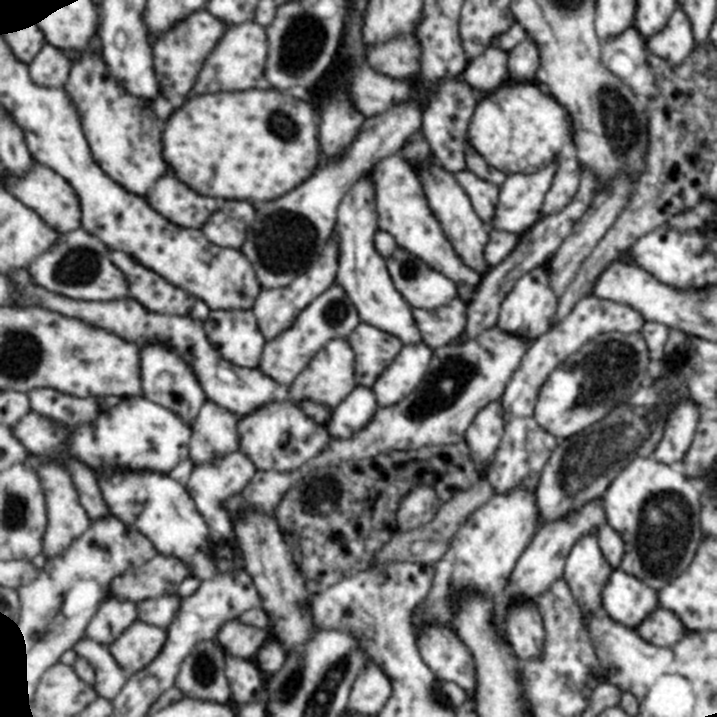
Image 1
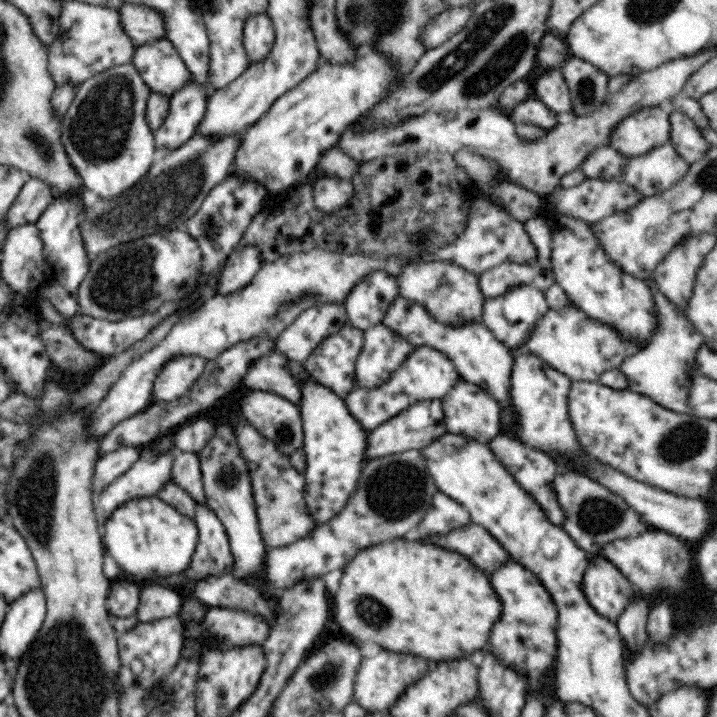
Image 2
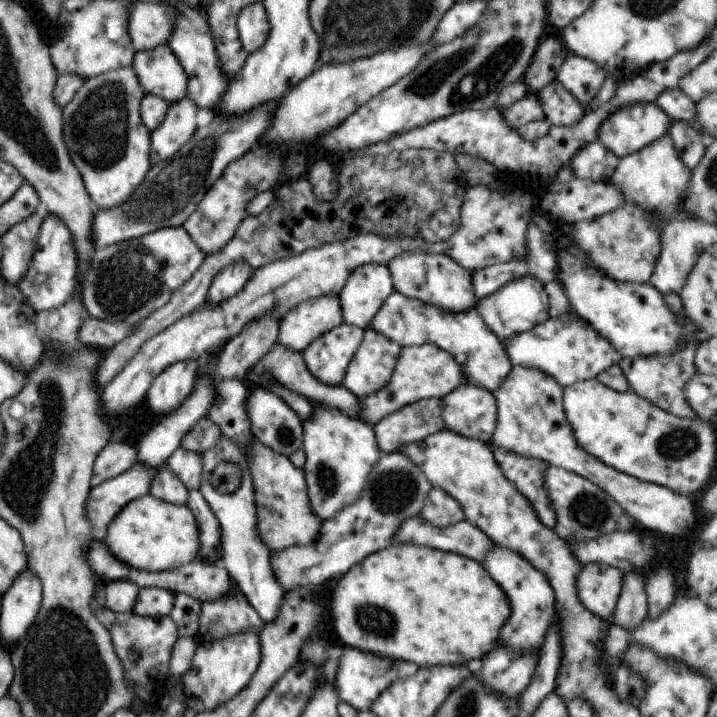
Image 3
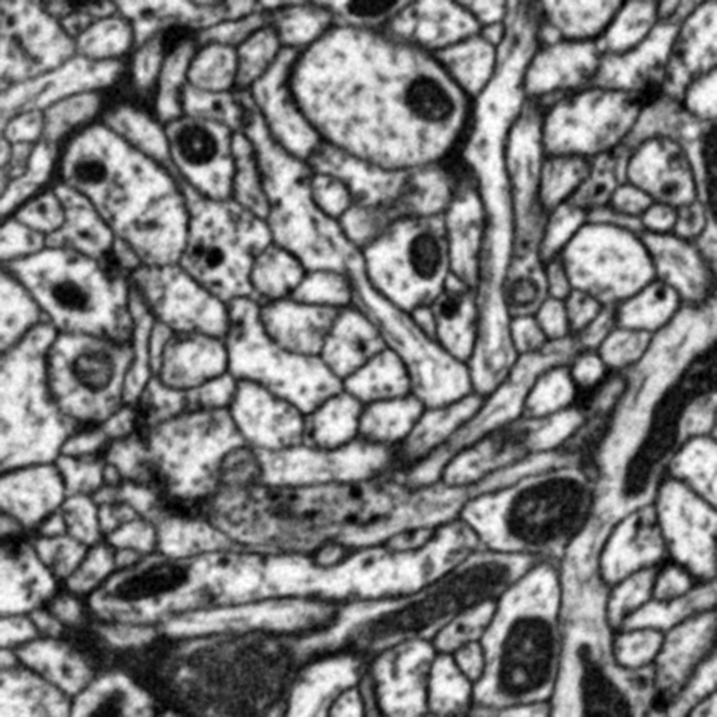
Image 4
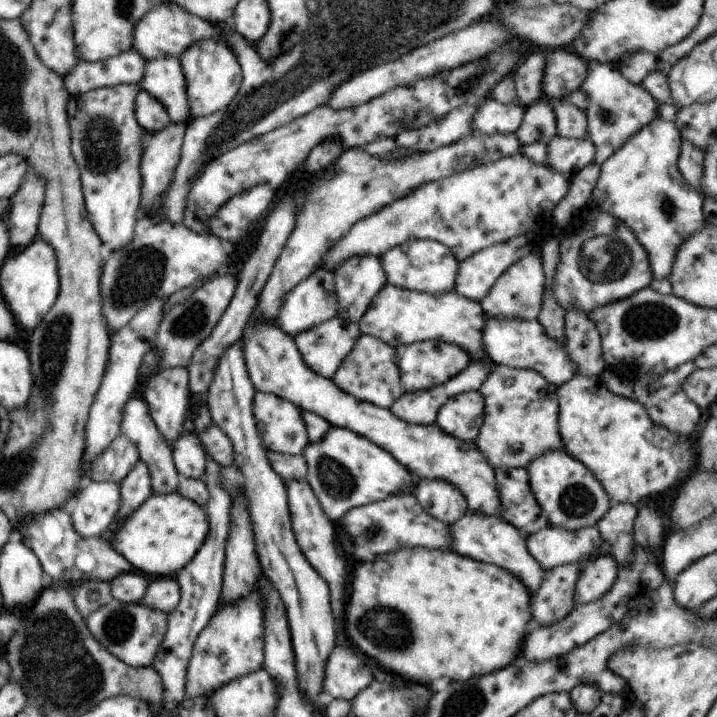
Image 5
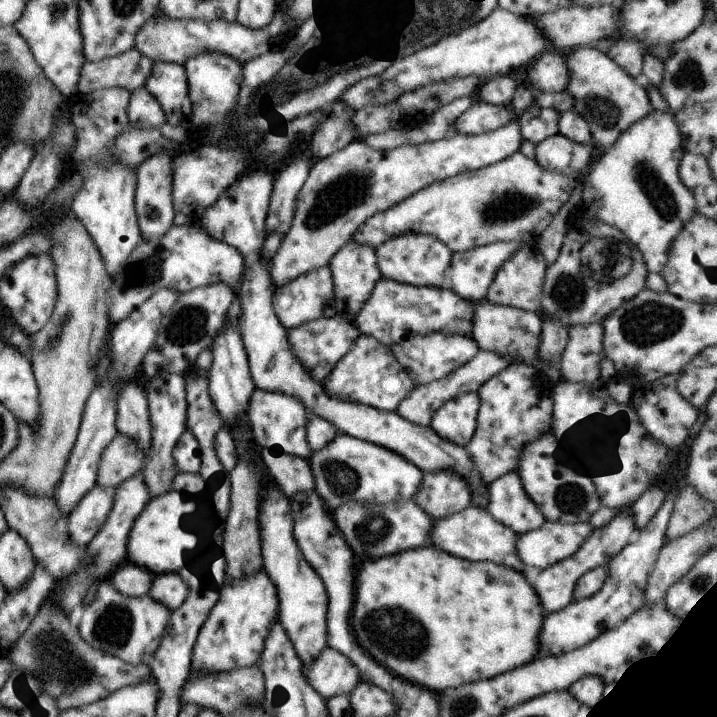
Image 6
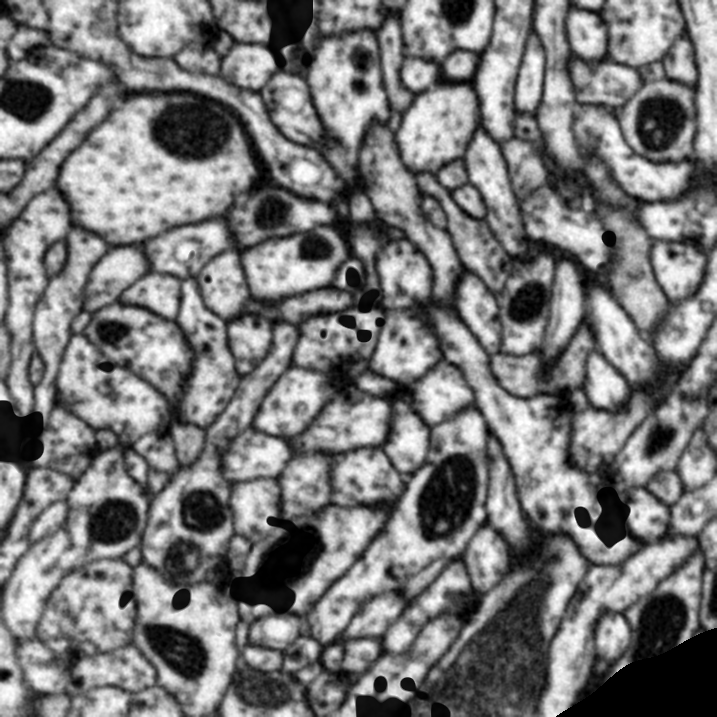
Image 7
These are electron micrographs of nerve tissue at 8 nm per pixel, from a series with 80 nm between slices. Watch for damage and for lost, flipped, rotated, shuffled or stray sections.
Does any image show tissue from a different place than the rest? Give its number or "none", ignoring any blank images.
none

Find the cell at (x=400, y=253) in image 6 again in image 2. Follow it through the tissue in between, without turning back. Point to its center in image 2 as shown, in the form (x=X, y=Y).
(x=452, y=295)

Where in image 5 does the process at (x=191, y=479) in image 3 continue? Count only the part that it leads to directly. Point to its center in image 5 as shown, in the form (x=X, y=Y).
(x=190, y=458)

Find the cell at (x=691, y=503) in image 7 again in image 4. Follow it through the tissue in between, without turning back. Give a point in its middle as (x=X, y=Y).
(x=531, y=716)

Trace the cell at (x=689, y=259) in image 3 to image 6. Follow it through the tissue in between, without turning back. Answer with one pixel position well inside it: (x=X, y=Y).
(x=636, y=186)

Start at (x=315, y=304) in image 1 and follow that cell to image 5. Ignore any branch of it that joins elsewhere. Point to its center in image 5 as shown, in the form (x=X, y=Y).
(x=427, y=364)

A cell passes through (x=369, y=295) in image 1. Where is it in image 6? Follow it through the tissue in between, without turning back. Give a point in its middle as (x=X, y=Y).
(x=350, y=469)

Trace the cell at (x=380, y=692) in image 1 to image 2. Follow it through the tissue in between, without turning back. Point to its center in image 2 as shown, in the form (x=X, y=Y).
(x=439, y=30)

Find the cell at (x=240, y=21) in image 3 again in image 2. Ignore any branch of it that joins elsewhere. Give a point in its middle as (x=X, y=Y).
(x=260, y=33)

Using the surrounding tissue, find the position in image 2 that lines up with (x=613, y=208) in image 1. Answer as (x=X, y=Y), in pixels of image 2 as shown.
(x=74, y=439)

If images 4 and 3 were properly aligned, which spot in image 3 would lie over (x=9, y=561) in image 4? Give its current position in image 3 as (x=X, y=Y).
(x=619, y=50)

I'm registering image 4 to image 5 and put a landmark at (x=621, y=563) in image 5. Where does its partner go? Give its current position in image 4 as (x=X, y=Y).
(x=180, y=77)

